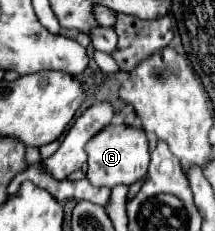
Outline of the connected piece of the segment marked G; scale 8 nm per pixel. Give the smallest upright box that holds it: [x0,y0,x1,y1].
[87,124,149,188]

